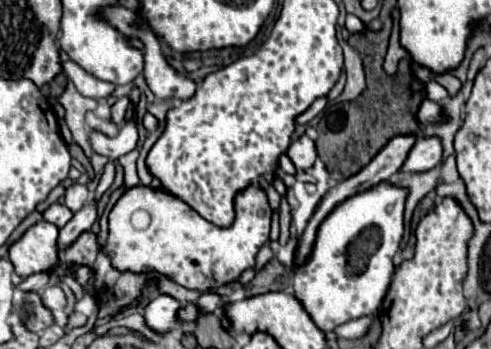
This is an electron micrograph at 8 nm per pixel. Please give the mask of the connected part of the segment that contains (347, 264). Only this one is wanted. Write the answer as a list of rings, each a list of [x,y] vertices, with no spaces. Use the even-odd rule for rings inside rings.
[[[382,181],[336,205],[318,227],[314,249],[310,257],[304,261],[304,265],[296,267],[292,285],[294,285],[296,299],[302,303],[306,313],[310,313],[318,329],[322,329],[324,333],[336,329],[346,321],[370,315],[380,307],[388,291],[390,279],[394,275],[392,257],[400,249],[400,241],[404,233],[404,201],[406,201],[406,189]]]

